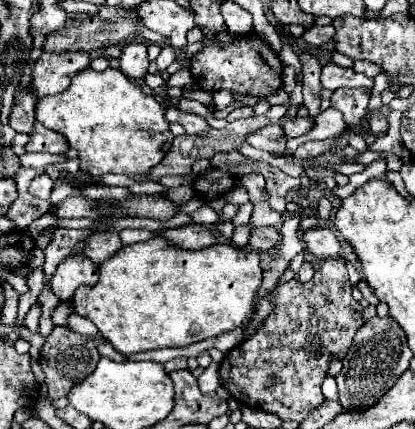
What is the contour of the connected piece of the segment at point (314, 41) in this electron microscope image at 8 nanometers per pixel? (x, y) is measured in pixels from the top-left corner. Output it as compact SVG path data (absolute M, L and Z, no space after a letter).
M312 26L312 28L308 28L306 32L304 32L304 40L308 42L308 44L312 44L312 46L322 46L322 44L326 44L328 40L332 40L336 36L336 30L334 30L334 26Z

